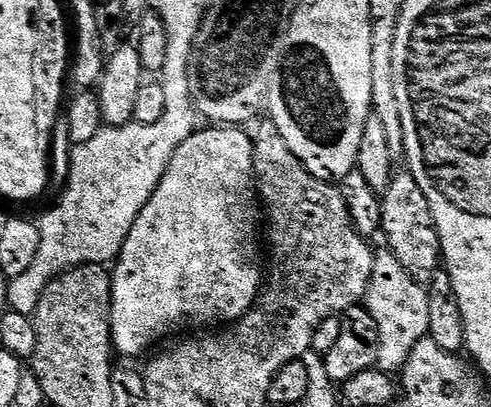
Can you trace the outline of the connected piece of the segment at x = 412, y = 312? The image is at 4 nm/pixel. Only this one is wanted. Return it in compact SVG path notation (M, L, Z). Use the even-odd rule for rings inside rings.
M389 248L382 249L375 253L374 276L371 277L370 288L367 290L365 308L378 323L380 339L383 341L379 346L378 369L393 374L402 371L413 348L430 333L431 295Z

